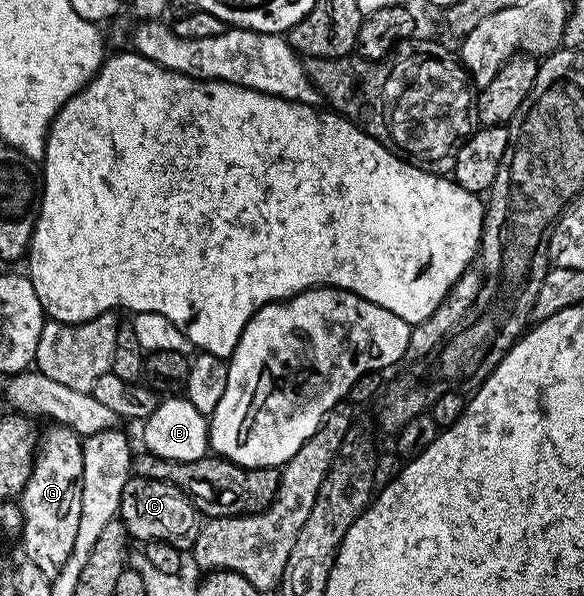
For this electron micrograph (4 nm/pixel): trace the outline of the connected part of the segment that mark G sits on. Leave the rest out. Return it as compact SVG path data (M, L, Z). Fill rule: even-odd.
M52 423L48 427L48 434L45 437L43 434L42 440L39 442L32 474L23 493L18 498L18 504L20 513L24 516L22 526L23 556L51 579L62 571L62 563L66 563L66 559L70 559L70 551L74 551L74 538L78 532L78 515L82 515L80 480L82 479L82 447L84 442L80 434L62 424Z

